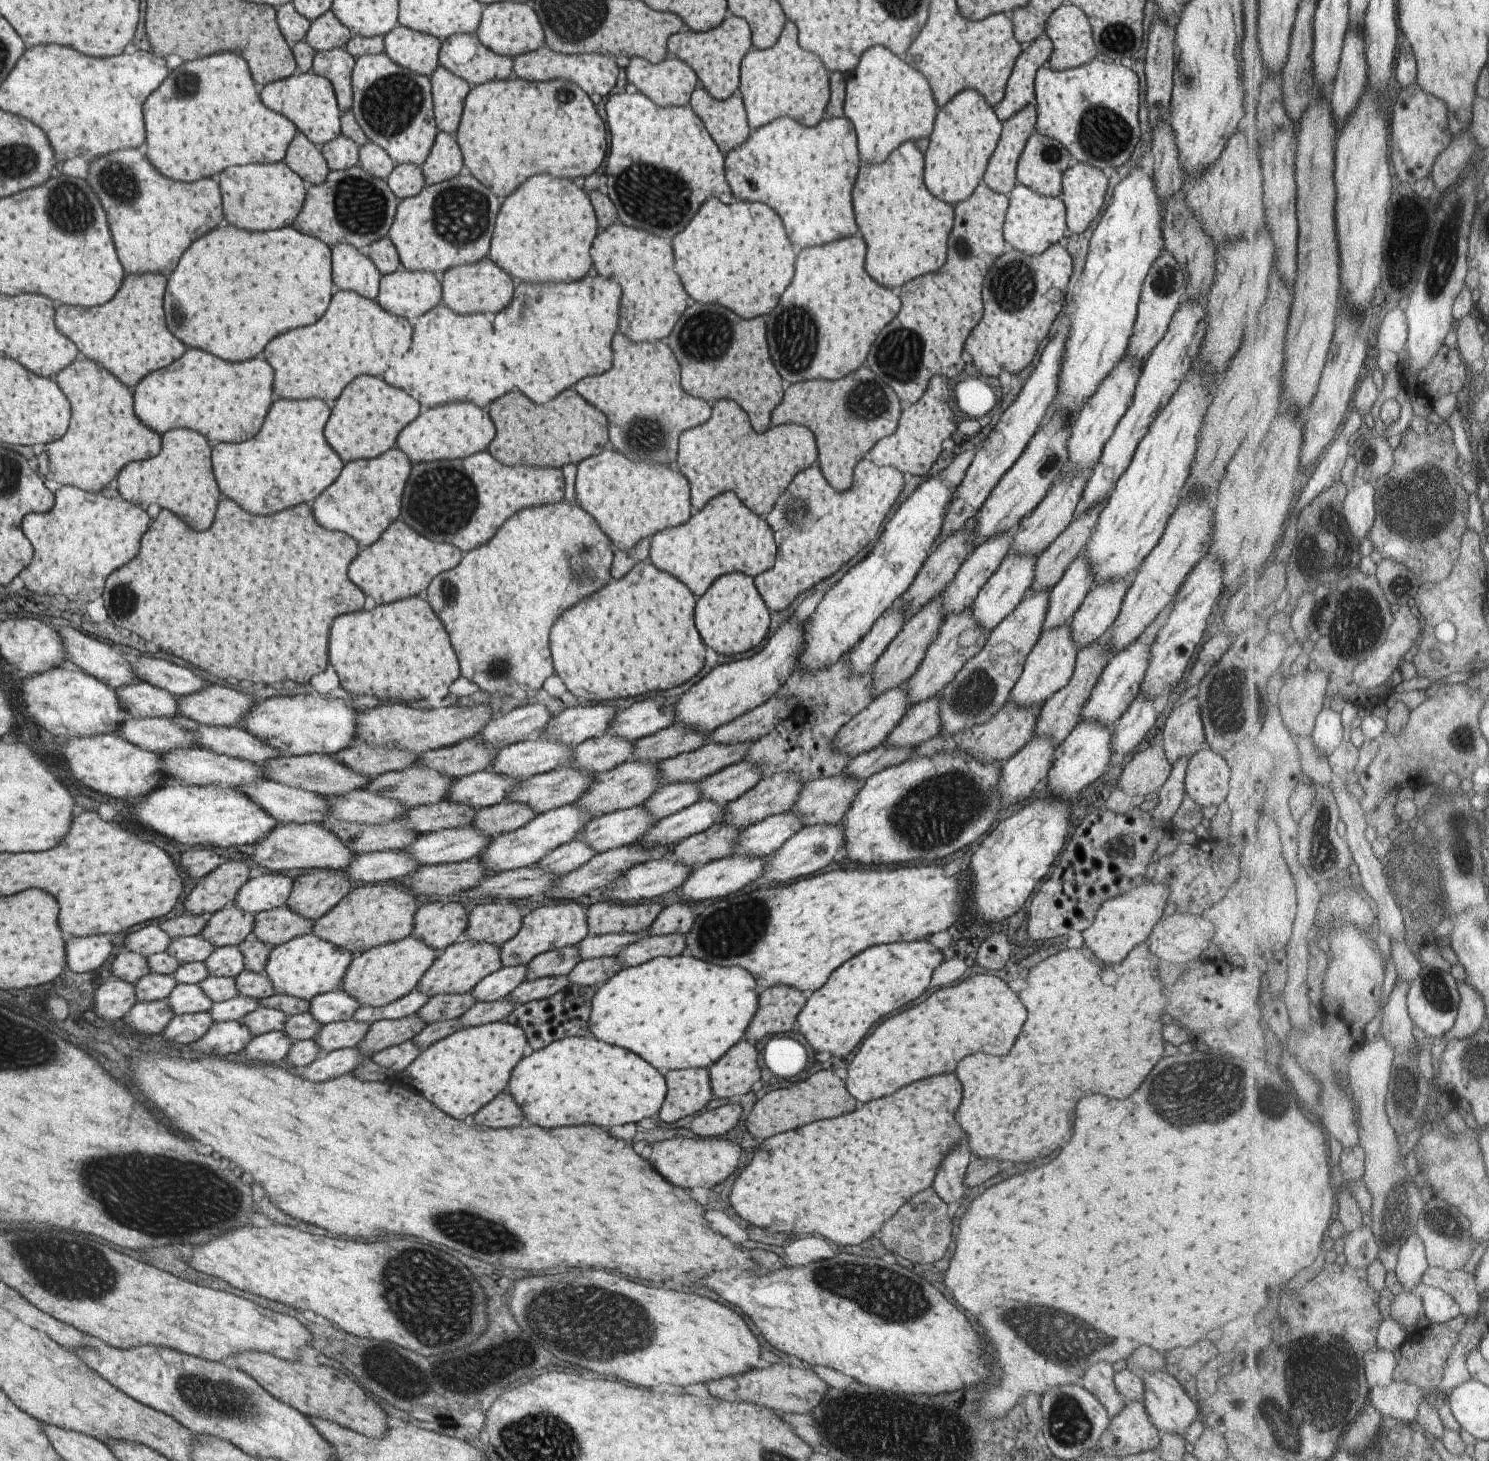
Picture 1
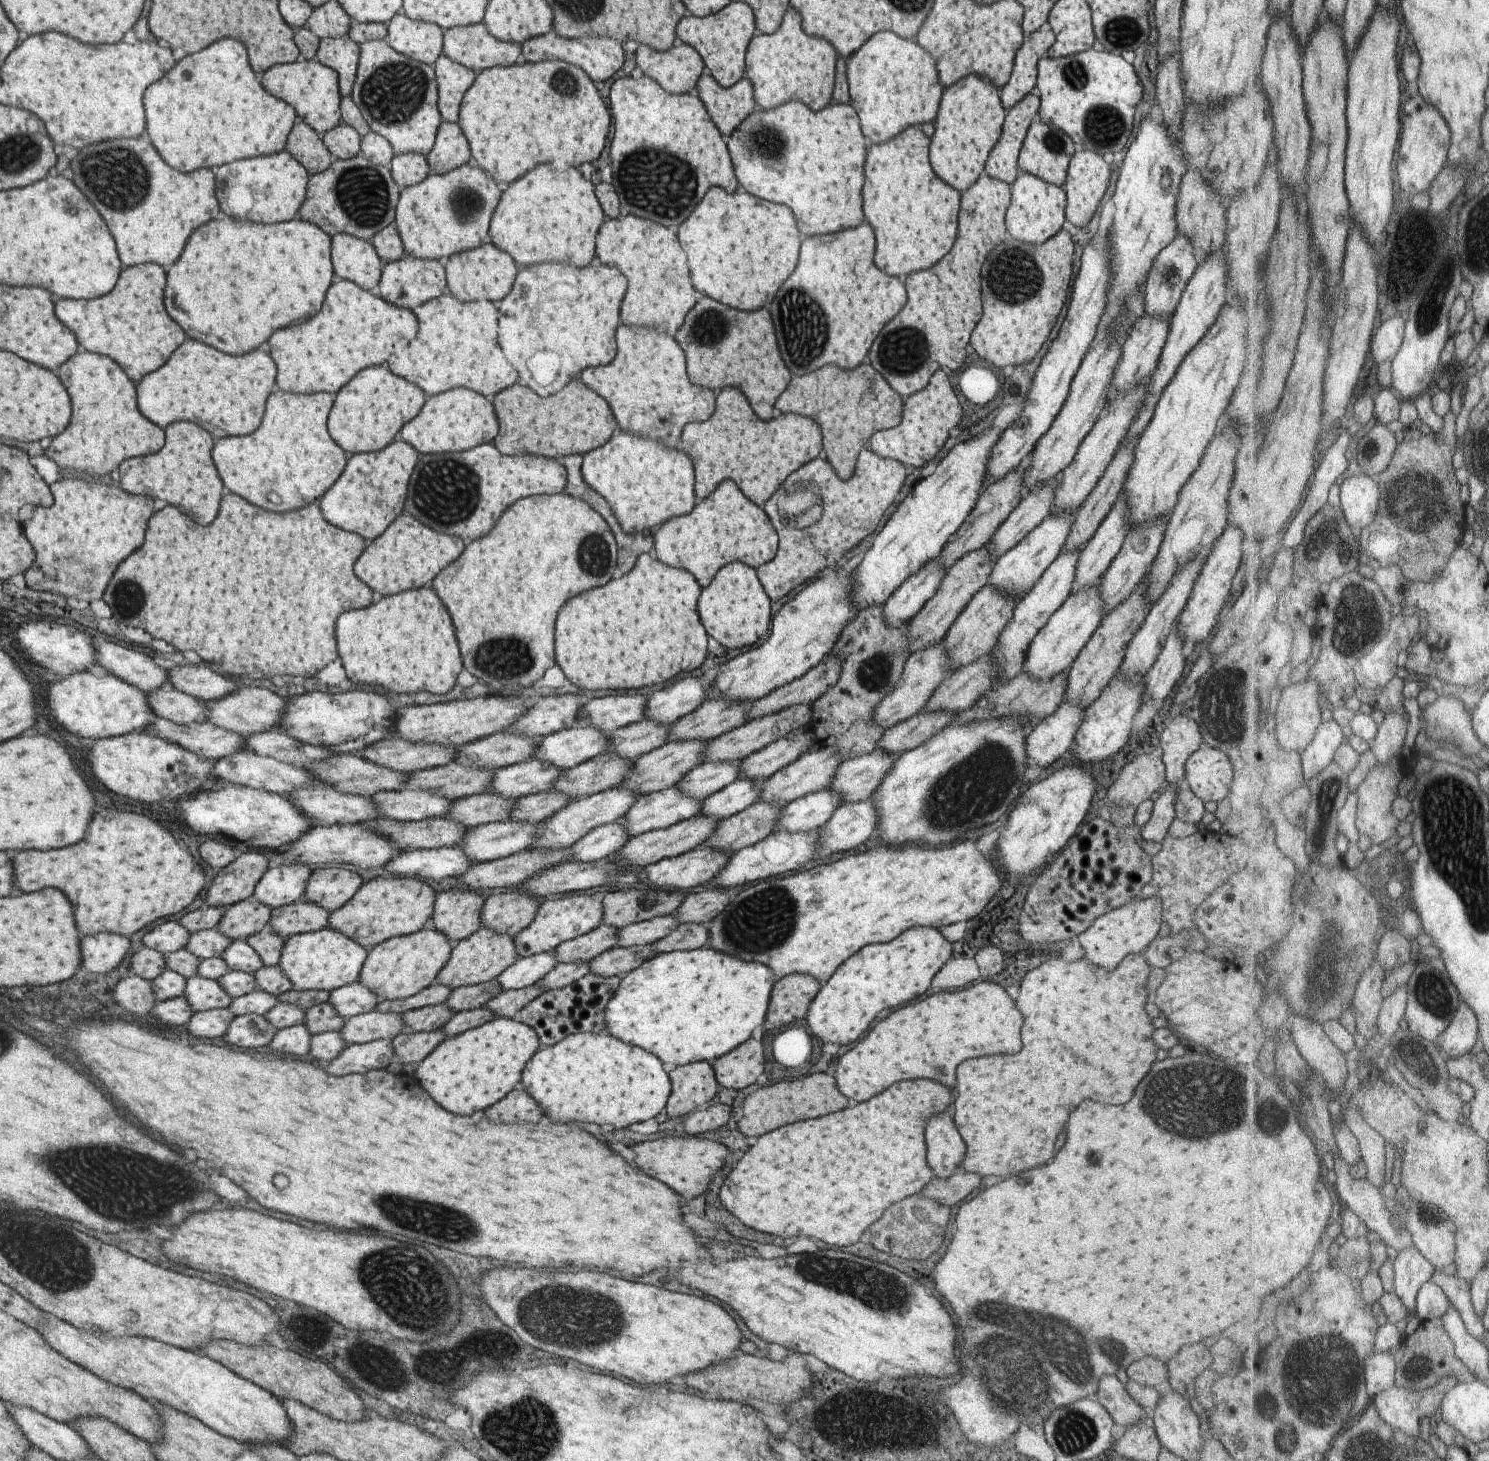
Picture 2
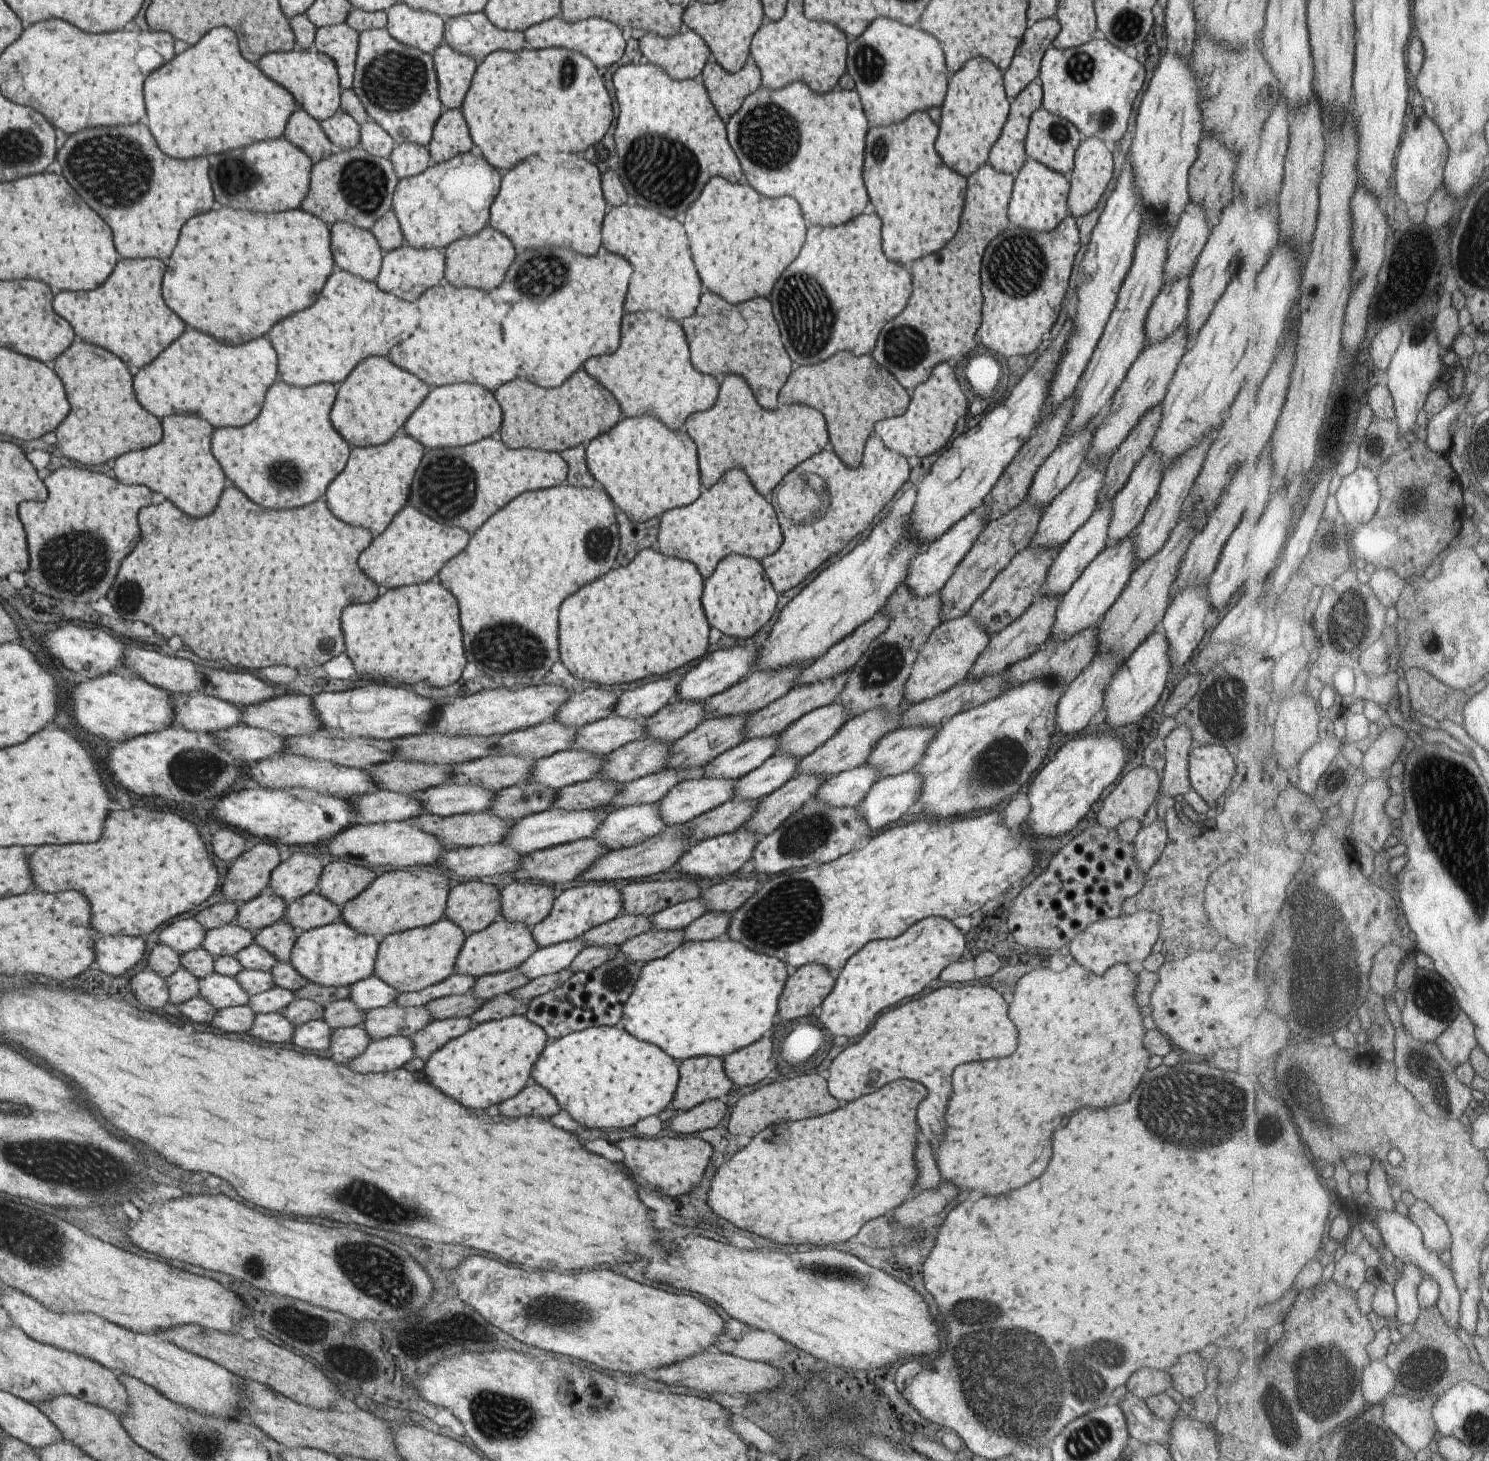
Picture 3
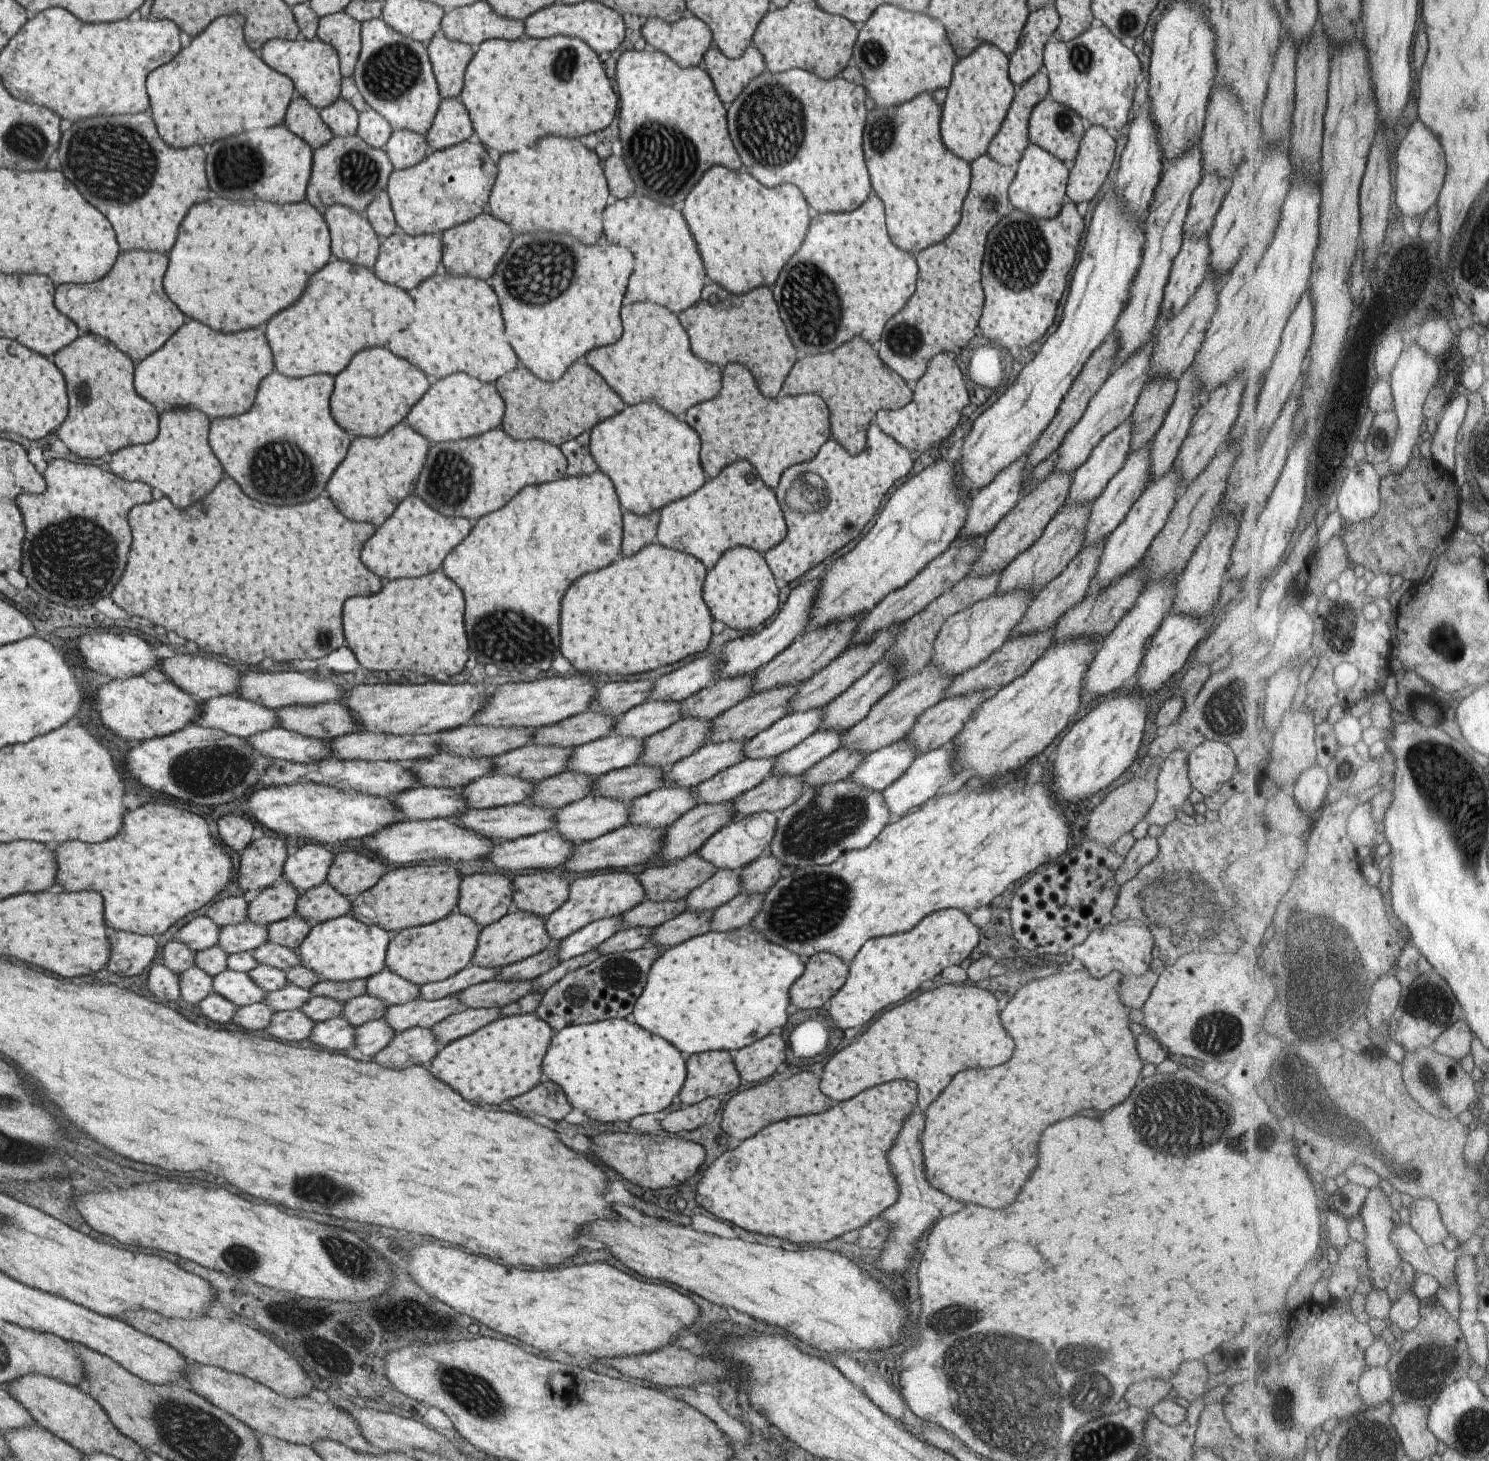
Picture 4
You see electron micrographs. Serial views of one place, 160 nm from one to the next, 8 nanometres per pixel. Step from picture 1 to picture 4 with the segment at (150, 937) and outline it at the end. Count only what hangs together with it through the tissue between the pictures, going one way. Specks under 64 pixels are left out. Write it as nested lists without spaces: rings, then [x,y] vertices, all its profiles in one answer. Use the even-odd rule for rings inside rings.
[[[197,916],[177,930],[174,941],[183,942],[189,950],[201,951],[215,946],[220,932],[207,916]]]

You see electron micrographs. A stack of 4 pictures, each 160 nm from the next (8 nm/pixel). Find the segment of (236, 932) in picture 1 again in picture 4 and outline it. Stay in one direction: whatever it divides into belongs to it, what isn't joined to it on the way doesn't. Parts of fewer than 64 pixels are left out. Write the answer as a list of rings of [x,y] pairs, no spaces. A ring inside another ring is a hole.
[[[285,880],[276,886],[261,890],[255,900],[248,903],[248,921],[267,927],[273,922],[284,920],[295,913],[298,891]]]

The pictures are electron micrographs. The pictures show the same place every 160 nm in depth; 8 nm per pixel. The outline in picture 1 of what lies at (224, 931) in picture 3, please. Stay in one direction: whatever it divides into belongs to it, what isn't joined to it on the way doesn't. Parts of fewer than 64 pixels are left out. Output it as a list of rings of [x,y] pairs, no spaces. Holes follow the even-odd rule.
[[[199,934],[172,938],[164,952],[178,963],[192,963],[205,961],[213,950],[214,946]]]

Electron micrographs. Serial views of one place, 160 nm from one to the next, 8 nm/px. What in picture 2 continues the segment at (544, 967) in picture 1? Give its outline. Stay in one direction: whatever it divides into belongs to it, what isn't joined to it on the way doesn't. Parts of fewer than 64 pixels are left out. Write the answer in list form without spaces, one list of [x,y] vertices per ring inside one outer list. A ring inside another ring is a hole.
[[[599,925],[597,929],[563,941],[554,948],[557,963],[587,963],[593,957],[607,949],[613,948],[616,941],[616,930],[609,925]]]

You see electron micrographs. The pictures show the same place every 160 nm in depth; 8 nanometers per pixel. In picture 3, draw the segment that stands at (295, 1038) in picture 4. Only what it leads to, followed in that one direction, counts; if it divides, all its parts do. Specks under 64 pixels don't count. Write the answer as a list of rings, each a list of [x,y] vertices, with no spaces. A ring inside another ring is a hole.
[[[257,1013],[254,1016],[253,1025],[246,1032],[255,1040],[261,1042],[275,1042],[275,1044],[283,1044],[290,1042],[290,1038],[294,1034],[294,1026],[290,1020],[287,1020],[279,1013]]]

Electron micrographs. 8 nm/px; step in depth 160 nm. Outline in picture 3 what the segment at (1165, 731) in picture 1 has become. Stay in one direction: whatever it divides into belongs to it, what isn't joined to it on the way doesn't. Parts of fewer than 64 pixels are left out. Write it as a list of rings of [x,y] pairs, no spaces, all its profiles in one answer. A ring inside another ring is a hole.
[[[1177,725],[1165,738],[1165,760],[1158,794],[1171,798],[1188,792],[1188,758],[1193,748],[1191,732],[1184,725]]]

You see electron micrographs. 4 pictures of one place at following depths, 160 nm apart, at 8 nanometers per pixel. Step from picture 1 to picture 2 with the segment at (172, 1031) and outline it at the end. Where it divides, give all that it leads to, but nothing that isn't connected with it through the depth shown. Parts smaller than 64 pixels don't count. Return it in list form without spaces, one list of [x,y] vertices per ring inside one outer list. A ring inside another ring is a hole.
[[[228,1008],[195,1011],[193,1017],[185,1024],[191,1036],[195,1038],[217,1038],[229,1028],[235,1016]]]

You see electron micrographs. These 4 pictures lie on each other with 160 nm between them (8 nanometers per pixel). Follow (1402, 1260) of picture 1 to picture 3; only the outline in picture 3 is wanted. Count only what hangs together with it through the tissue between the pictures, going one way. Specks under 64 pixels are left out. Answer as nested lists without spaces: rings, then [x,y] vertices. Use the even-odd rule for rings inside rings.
[[[1416,1262],[1404,1263],[1400,1277],[1395,1280],[1396,1295],[1399,1303],[1397,1318],[1403,1323],[1413,1323],[1420,1317],[1419,1289],[1427,1278],[1428,1272]]]

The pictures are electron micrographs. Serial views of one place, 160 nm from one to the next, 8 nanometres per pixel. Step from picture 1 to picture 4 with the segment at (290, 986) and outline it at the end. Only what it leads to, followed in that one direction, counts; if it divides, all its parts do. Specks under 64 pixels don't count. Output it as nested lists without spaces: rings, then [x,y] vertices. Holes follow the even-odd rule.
[[[350,915],[330,919],[311,926],[310,933],[297,949],[300,965],[319,974],[322,981],[366,980],[386,966],[386,950],[391,937],[381,926],[363,923]]]

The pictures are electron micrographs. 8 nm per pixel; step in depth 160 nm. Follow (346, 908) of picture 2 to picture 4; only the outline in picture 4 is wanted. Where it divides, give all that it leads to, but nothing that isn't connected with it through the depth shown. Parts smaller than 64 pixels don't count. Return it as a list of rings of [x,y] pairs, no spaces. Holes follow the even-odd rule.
[[[435,862],[434,866],[420,863],[397,867],[383,874],[383,878],[379,878],[366,893],[351,899],[350,916],[369,925],[381,926],[391,935],[399,930],[433,923],[448,916],[457,906],[461,879],[455,868],[444,862]]]

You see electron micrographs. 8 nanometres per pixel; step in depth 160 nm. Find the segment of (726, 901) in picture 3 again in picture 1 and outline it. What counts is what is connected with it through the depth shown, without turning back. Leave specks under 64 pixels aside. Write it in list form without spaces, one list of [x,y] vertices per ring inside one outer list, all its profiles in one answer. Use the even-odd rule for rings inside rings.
[[[676,903],[664,906],[648,926],[649,936],[663,936],[677,933],[684,935],[692,925],[695,907],[692,904]]]

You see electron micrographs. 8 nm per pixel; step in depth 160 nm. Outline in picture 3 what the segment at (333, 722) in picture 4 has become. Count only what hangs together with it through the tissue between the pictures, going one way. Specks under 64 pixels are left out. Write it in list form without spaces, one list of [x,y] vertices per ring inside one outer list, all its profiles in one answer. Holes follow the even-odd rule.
[[[285,692],[239,708],[243,710],[241,723],[282,738],[311,734],[322,728],[316,719],[310,695]]]

